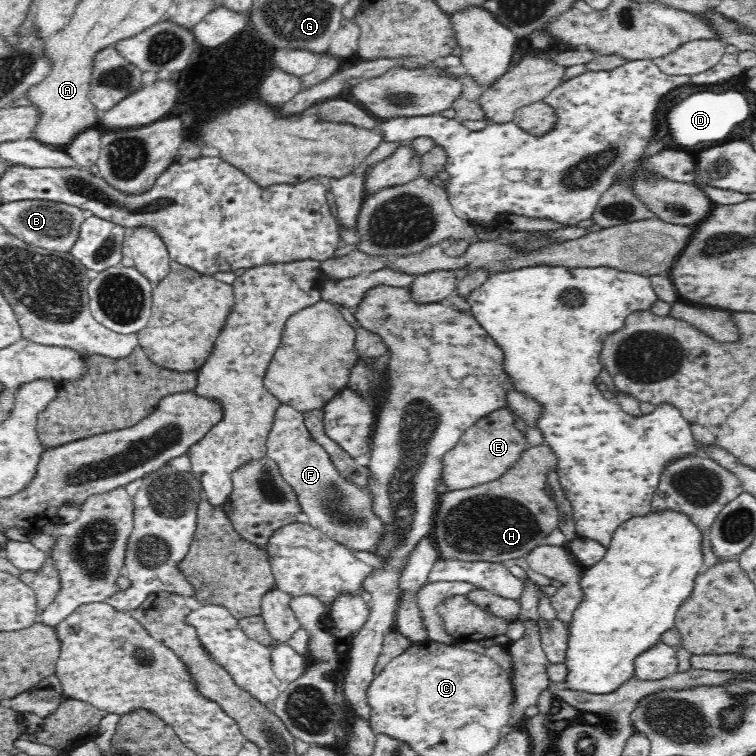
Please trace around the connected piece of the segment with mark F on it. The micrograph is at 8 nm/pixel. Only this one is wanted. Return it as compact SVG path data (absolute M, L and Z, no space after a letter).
M284 403L278 405L271 431L267 436L267 457L276 462L282 478L292 487L292 490L295 490L301 512L308 516L310 525L322 530L328 538L344 547L376 554L379 543L383 542L384 525L382 519L376 516L372 509L374 506L372 493L363 487L357 487L338 472L330 460L330 449L316 443L305 425L304 415L293 406Z

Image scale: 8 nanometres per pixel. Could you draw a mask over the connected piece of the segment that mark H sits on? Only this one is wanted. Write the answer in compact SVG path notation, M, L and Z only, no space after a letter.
M546 443L530 447L512 468L508 468L500 478L490 482L462 490L451 490L442 493L430 534L439 551L441 559L462 560L466 562L504 563L507 560L518 559L530 553L535 547L541 546L548 536L560 524L560 512L556 502L546 493L546 478L550 472L556 471L556 453Z

